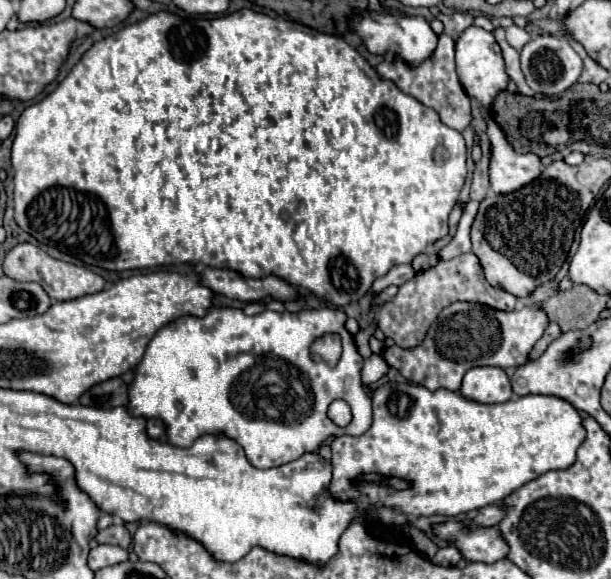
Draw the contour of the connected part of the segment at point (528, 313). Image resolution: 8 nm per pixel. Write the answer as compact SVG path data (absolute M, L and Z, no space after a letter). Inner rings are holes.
M457 301L445 307L437 321L433 321L425 333L421 345L413 349L401 349L397 345L383 351L385 361L403 373L405 379L423 385L431 391L449 389L459 391L463 375L477 365L495 367L521 367L529 361L533 345L541 339L549 317L543 307L525 305L519 311L499 311L481 303Z

